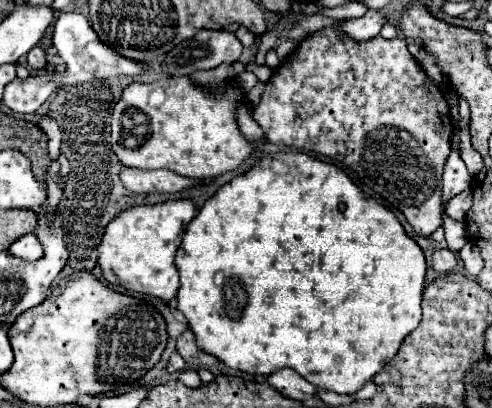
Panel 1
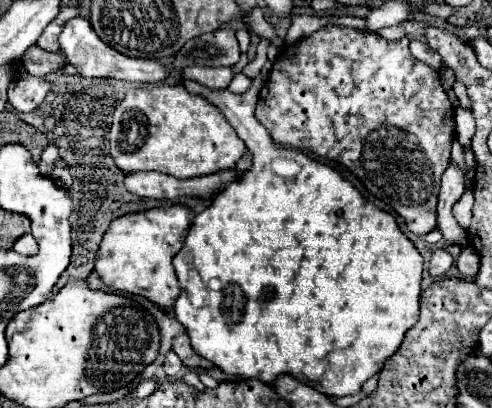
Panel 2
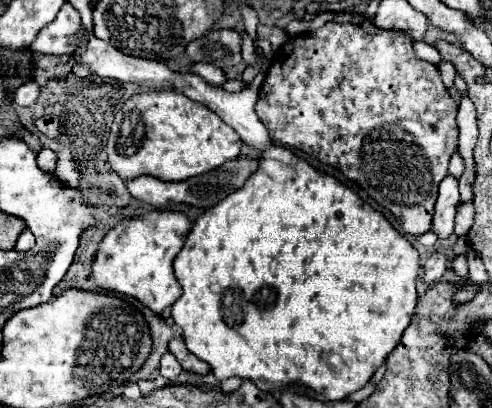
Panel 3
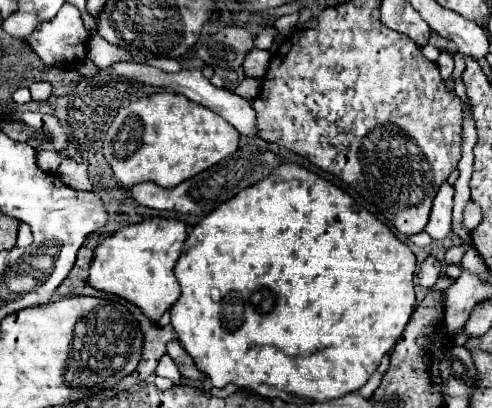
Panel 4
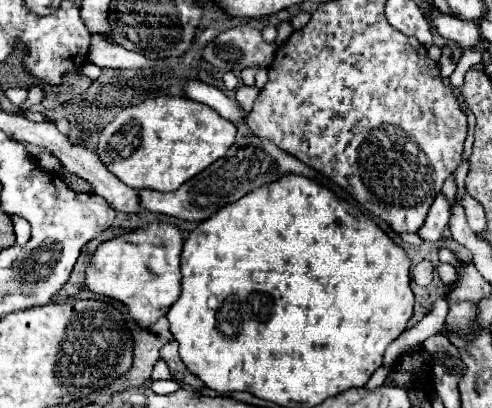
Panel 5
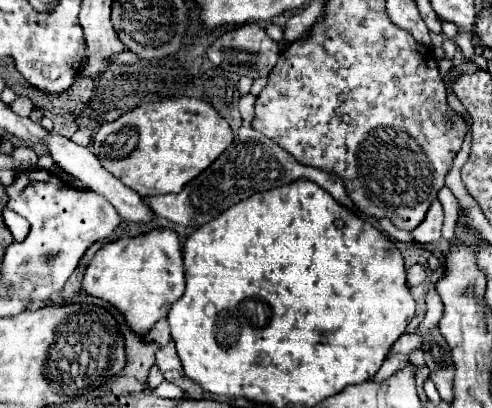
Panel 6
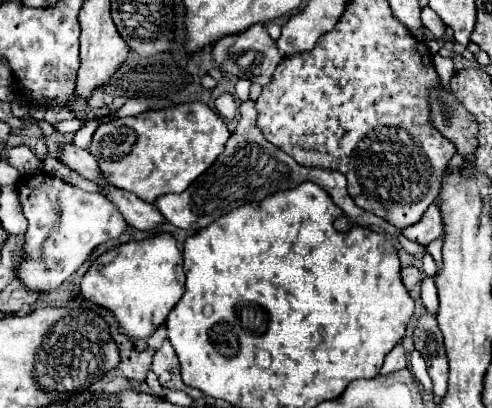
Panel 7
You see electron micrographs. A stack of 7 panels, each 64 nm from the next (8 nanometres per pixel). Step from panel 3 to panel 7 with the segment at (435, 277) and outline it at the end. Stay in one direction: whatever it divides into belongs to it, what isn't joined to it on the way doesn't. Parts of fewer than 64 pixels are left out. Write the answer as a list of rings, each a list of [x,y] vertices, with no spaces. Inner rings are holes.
[[[406,266],[406,268],[402,268],[402,282],[408,290],[412,290],[414,286],[418,286],[422,282],[422,272],[416,266]]]

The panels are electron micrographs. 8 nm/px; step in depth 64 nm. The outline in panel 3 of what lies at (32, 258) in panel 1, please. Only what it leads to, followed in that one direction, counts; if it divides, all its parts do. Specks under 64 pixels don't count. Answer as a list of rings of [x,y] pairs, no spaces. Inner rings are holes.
[[[24,230],[22,234],[20,234],[20,238],[18,238],[18,242],[16,242],[16,252],[28,252],[28,250],[32,250],[34,248],[34,244],[36,244],[36,240],[34,240],[34,236],[32,236],[32,232],[28,232],[28,230]]]

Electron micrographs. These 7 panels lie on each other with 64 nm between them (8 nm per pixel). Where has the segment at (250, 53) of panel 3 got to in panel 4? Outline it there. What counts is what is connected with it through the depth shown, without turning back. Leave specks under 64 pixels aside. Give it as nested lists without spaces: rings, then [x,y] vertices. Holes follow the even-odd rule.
[[[254,48],[254,50],[250,50],[250,52],[246,54],[242,66],[244,66],[244,74],[246,74],[246,76],[258,78],[258,76],[264,76],[264,74],[266,74],[268,64],[270,64],[270,52],[268,52],[268,50],[262,52],[262,50]]]

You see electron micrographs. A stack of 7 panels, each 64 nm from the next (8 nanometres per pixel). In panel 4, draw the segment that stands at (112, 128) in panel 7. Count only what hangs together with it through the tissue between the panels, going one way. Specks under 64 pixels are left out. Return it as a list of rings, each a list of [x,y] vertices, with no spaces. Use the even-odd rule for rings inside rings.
[[[156,92],[142,96],[118,110],[104,138],[102,154],[112,166],[114,178],[124,184],[152,180],[160,186],[176,186],[202,170],[212,168],[238,148],[240,134],[232,124],[212,110],[174,92]]]

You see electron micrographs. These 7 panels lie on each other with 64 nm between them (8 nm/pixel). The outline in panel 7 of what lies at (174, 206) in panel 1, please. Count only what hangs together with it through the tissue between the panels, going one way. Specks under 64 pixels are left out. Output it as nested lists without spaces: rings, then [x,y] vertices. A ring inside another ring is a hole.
[[[160,232],[140,242],[126,242],[100,254],[80,284],[82,296],[114,312],[122,330],[130,338],[148,338],[160,324],[166,322],[170,308],[184,294],[184,270],[182,252],[176,246],[176,238],[168,232]]]

